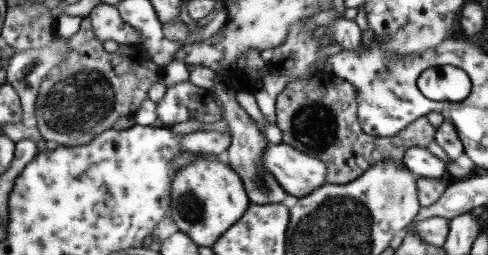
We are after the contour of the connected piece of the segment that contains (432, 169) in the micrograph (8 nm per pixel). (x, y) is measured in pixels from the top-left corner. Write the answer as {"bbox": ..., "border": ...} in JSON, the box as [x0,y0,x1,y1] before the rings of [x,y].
{"bbox":[402,147,447,180],"border":[[[412,147],[402,158],[404,166],[416,177],[439,180],[444,176],[447,163],[432,154],[427,148]]]}

